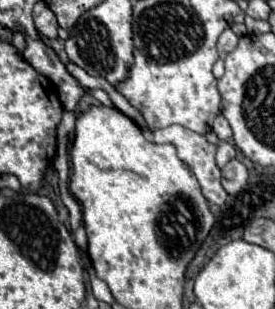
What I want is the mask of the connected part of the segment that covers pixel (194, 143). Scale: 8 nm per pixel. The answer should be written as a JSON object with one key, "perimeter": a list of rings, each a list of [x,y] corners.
{"perimeter":[[[166,126],[152,132],[152,142],[174,144],[180,160],[186,162],[198,178],[204,198],[214,206],[222,206],[226,202],[228,192],[222,188],[220,168],[214,160],[216,146],[210,144],[204,134],[192,132],[184,126]]]}

